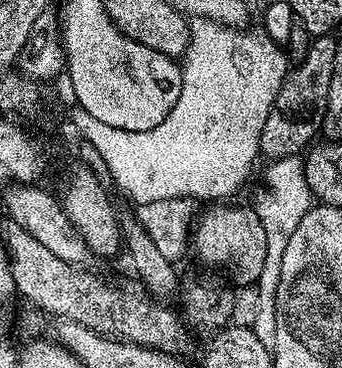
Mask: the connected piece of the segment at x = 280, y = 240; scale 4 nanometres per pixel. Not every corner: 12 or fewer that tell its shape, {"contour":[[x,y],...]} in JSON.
{"contour":[[303,159],[266,165],[251,206],[267,237],[253,330],[272,350],[289,235],[314,196]]}

